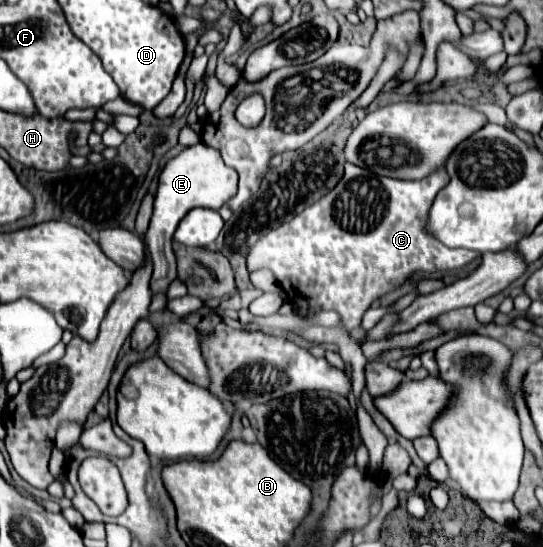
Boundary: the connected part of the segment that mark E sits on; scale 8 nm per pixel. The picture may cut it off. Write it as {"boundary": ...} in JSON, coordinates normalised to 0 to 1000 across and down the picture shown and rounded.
{"boundary":[[[372,260],[335,274],[324,289],[317,289],[298,318],[295,318],[295,347],[287,351],[284,362],[284,391],[276,402],[276,417],[269,424],[269,446],[284,479],[284,501],[276,512],[280,534],[306,534],[309,519],[324,508],[324,472],[317,461],[317,428],[328,413],[328,406],[346,391],[354,380],[387,380],[387,384],[405,384],[416,366],[424,366],[435,351],[438,340],[438,318],[431,307],[416,303],[409,285],[401,278]]]}

